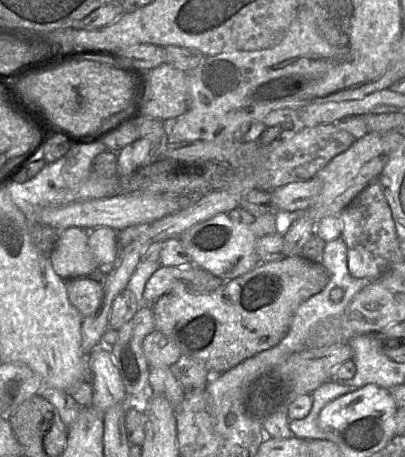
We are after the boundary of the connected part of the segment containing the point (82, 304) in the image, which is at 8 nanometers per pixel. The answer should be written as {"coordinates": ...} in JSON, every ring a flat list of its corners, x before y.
{"coordinates":[[91,277,64,280,69,301,83,319,93,316,103,302,103,285]]}

